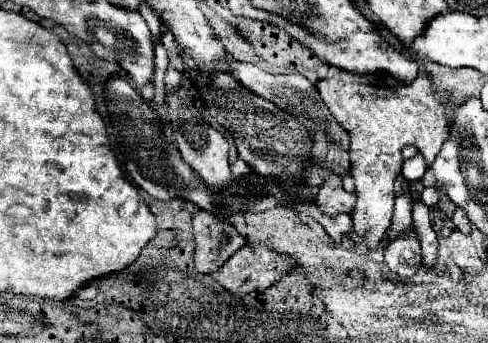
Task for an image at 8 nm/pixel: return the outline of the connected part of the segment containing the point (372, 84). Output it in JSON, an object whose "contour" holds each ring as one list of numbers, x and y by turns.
{"contour":[[329,66,327,78,319,80,315,88,335,120,349,132,351,172,357,194,353,228,373,250,383,240,385,230,391,224,395,202,393,184,402,168,401,148,413,144,425,156,427,166,433,164,443,142,449,138,449,126,445,118,447,98,435,96,429,78,423,72,419,72,415,82,399,84,387,72,359,76]]}

